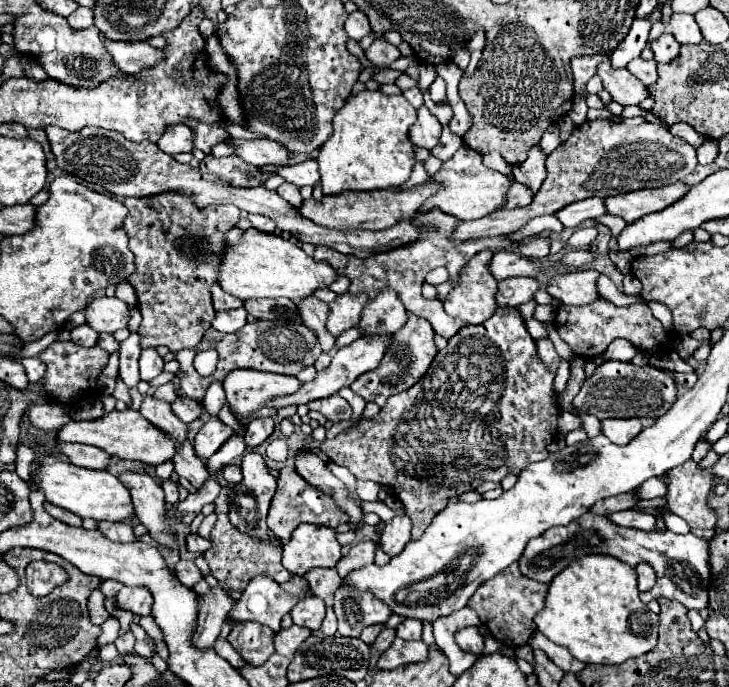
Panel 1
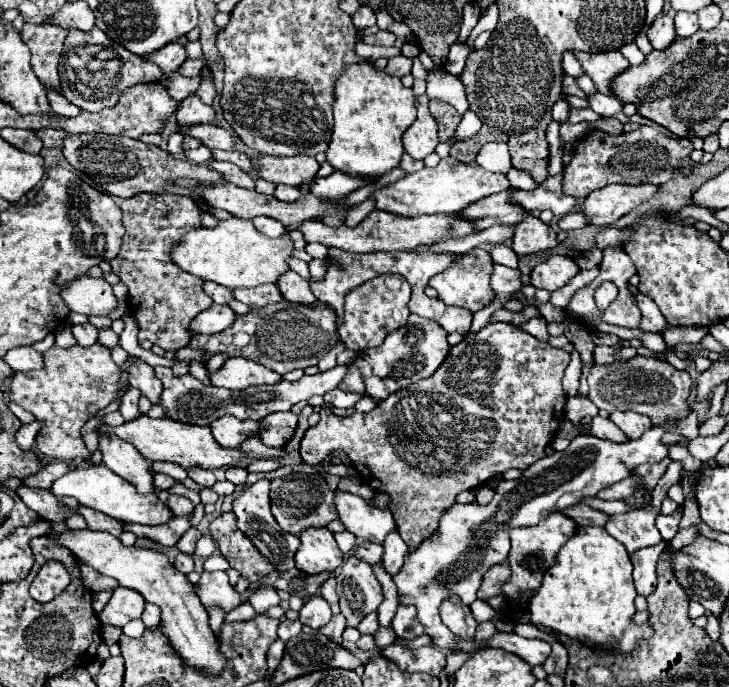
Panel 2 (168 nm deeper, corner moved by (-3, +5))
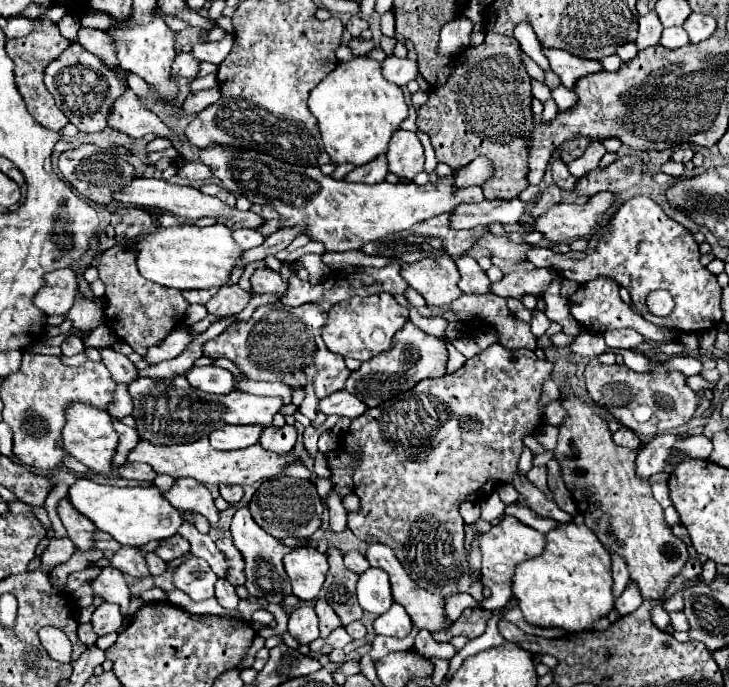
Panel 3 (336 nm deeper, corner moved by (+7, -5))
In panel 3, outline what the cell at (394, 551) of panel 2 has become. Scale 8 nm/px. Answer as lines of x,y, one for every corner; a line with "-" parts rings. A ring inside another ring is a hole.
368,568
358,580
358,602
366,612
384,614
392,606
390,578
380,568

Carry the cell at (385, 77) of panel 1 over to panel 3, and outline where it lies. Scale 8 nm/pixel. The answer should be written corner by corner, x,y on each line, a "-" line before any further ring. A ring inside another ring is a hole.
386,58
382,62
382,74
388,82
392,84
398,84
398,86
404,86
408,84
410,80
416,78
418,74
418,64
416,62
410,62
408,58

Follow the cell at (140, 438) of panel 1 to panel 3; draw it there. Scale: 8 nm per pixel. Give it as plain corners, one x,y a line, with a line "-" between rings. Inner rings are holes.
208,438
190,442
190,444
176,444
176,446
156,446
148,440
140,440
136,448
128,454
128,462
146,462
154,468
156,474
168,474
172,478
194,478
202,484
254,484
258,480
274,478
282,472
282,468
290,462
296,462
298,458
290,454
272,454
262,450
258,444
244,448
244,450
232,450
232,452
220,452
210,448

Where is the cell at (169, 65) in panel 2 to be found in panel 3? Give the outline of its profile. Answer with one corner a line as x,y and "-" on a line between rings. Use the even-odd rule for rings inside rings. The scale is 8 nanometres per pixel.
186,52
176,54
174,64
172,64
172,76
184,76
184,78
194,78
198,72
198,60

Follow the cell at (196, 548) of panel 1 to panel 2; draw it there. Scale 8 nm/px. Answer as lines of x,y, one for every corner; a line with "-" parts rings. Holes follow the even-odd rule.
190,528
190,530
186,530
186,532
180,536
176,548
178,548
180,552
184,552
184,554
194,554
194,546
196,546
196,540
198,540
198,538
200,538
200,532
198,532
196,528

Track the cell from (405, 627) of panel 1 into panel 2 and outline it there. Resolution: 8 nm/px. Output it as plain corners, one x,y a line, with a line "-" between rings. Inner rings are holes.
404,604
398,606
396,616
392,618
392,628
400,638
416,638
424,634
424,628
420,626
420,620
416,616
416,608

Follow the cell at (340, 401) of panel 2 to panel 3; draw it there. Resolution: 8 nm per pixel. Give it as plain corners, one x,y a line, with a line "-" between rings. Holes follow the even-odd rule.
340,390
340,392
334,392
334,394
330,394
330,396
326,396
326,398
320,400
320,412
356,418
356,416
360,416
360,414
366,412
366,404
362,404
350,392

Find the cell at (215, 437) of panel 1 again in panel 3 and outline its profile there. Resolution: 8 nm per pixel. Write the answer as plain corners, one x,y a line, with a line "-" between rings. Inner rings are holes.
226,424
210,434
210,446
216,450
240,450
258,442
262,426
232,426

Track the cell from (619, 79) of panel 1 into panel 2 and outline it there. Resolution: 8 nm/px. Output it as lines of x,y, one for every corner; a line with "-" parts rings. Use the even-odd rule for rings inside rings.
574,50
574,56
582,64
582,70
592,78
594,86
598,92
612,96
610,92
610,80
620,74
620,70
626,70
630,62
618,52
598,52
598,54
588,54
588,52
578,52

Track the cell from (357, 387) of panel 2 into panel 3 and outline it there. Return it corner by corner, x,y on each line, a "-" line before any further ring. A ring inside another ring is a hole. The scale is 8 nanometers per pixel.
276,302
256,308
254,316
246,322
234,322
220,336
208,340
202,350
204,356
232,360
238,370
252,380
280,380
288,386
306,386
308,382
314,382
316,396
321,400
328,394
344,390
344,384
350,376
344,358
334,356
322,340
322,328
326,326
326,320
328,312
318,304
292,308

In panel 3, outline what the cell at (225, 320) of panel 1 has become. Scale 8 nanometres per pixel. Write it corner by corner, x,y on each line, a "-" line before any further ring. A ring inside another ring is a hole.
178,326
172,334
166,336
166,340
162,340
162,344
156,344
154,348
148,348
148,354
144,356
150,364
162,362
162,360
170,360
176,358
178,354
182,354
194,340
192,328
190,326

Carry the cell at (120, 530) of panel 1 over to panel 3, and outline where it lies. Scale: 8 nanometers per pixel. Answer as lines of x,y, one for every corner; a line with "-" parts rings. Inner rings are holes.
66,498
58,504
58,514
74,546
80,550
94,550
94,522
86,520
80,512
76,512

